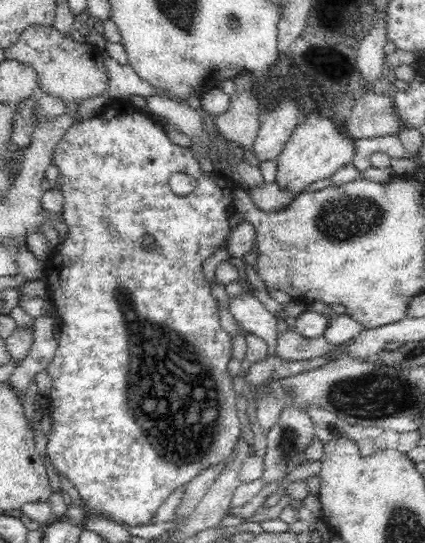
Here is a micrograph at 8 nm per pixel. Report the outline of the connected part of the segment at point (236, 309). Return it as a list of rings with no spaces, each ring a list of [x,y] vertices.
[[[242,291],[237,296],[228,298],[225,307],[241,327],[243,333],[255,334],[267,342],[267,356],[275,356],[277,351],[277,322],[253,296]]]

